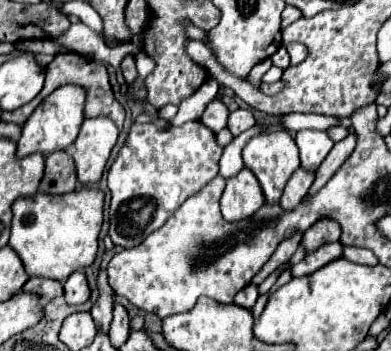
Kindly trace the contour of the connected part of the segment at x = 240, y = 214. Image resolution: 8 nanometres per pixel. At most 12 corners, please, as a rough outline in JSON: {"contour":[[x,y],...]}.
{"contour":[[251,170],[227,180],[221,214],[227,222],[253,216],[265,204]]}

